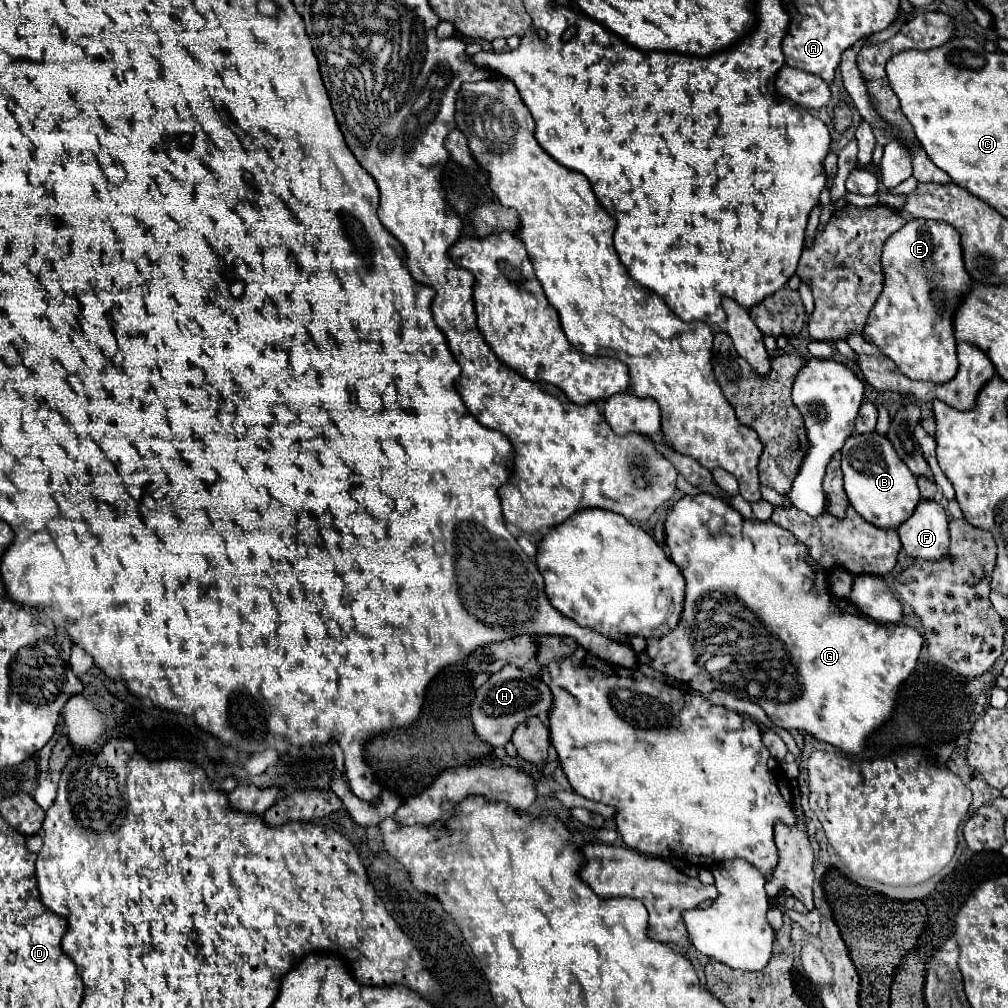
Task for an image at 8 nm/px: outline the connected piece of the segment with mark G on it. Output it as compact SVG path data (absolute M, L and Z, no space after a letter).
M700 493L694 497L684 495L672 507L668 521L666 521L666 545L672 551L672 555L670 555L672 561L676 561L676 565L680 567L680 571L686 579L686 601L684 601L682 619L674 631L670 631L668 635L664 635L660 639L648 639L646 653L652 659L650 665L656 671L662 671L664 675L674 677L676 681L688 683L692 689L698 689L702 693L722 689L738 699L748 699L752 703L758 703L776 727L784 727L790 731L792 729L806 731L812 737L834 745L842 753L862 753L866 749L868 737L874 735L888 721L892 721L900 685L916 669L918 657L920 657L920 651L924 645L924 637L920 635L918 629L912 629L906 625L880 625L880 623L872 621L870 617L856 617L856 615L850 615L850 613L838 609L832 603L832 593L830 593L826 581L818 581L818 573L816 573L816 567L812 565L812 557L808 557L808 549L804 549L804 545L800 545L800 541L796 541L796 537L792 537L792 533L772 525L772 521L746 521L726 501L712 497L712 495L706 495L706 493Z

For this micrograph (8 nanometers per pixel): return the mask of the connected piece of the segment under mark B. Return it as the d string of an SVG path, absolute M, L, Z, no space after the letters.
M876 431L866 435L852 435L846 441L842 447L842 471L850 505L858 515L880 529L898 529L920 503L916 477L896 455L892 443Z

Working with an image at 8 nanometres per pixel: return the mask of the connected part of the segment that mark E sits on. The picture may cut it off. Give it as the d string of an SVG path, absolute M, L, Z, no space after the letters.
M910 219L902 229L888 237L882 253L884 265L884 289L870 311L868 323L864 327L864 339L878 345L886 357L890 357L900 373L908 379L930 381L930 383L948 383L958 369L956 361L956 341L952 335L952 311L956 309L956 295L966 293L970 275L962 263L960 235L952 225L932 219Z

